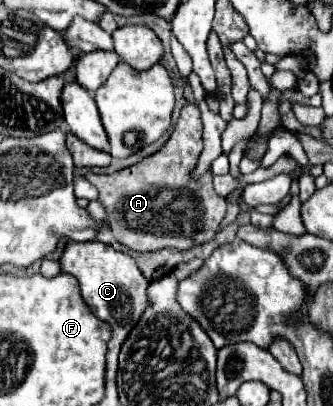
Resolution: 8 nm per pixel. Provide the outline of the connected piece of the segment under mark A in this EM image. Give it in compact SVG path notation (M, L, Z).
M194 104L182 108L178 124L170 136L170 140L152 156L140 160L138 164L114 172L110 176L88 174L86 178L98 188L100 202L108 210L108 224L112 228L114 238L130 250L136 252L154 252L162 248L176 248L176 250L190 250L198 244L204 244L214 238L222 218L227 210L227 200L218 196L212 188L212 178L202 178L198 182L190 182L190 172L194 170L198 156L202 152L202 118L200 110Z

